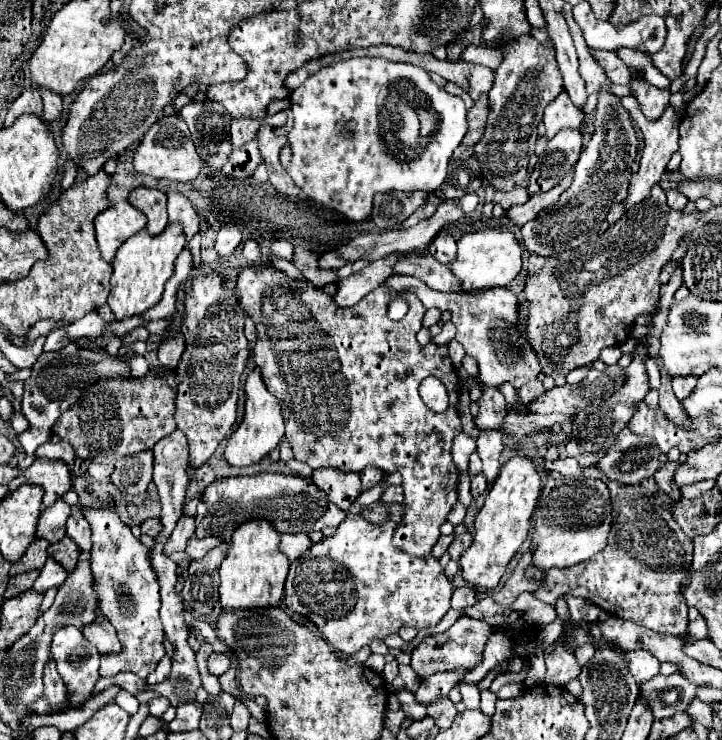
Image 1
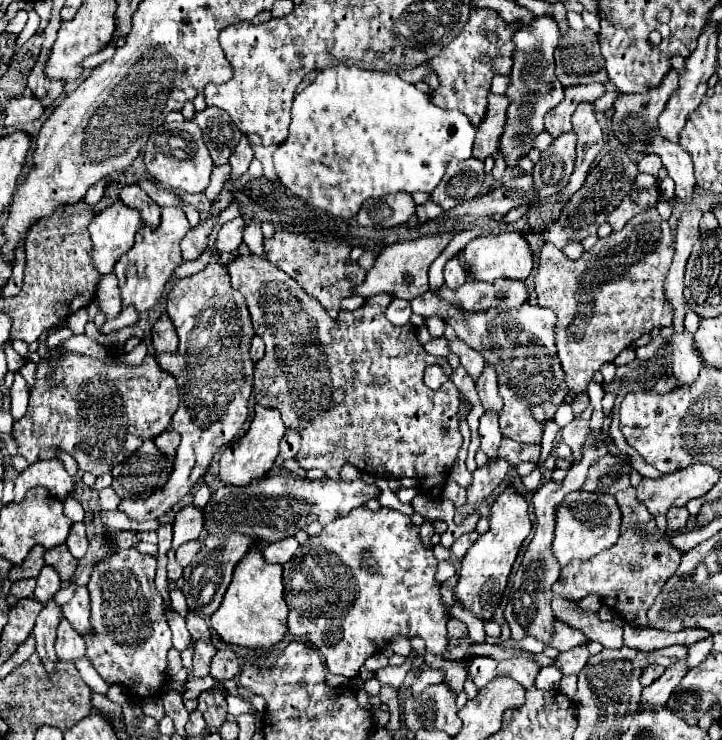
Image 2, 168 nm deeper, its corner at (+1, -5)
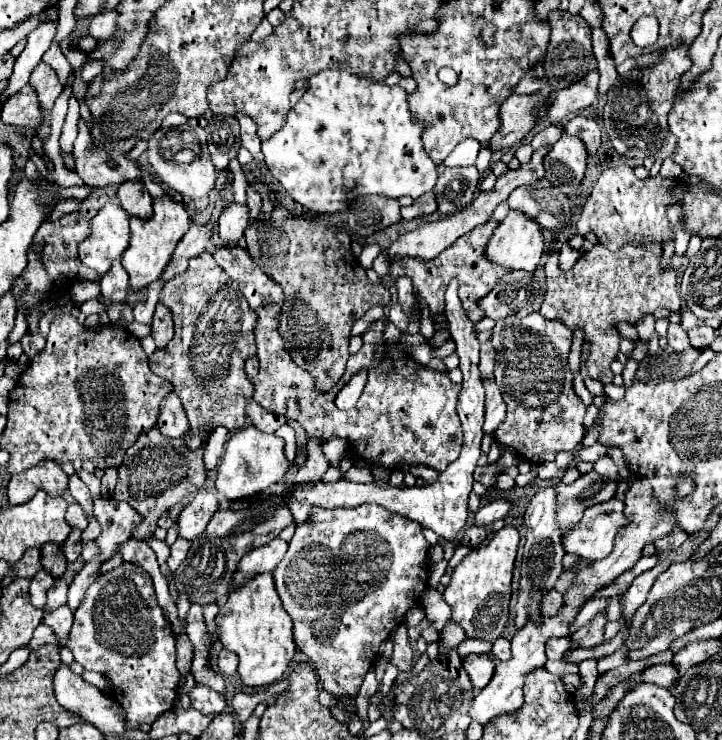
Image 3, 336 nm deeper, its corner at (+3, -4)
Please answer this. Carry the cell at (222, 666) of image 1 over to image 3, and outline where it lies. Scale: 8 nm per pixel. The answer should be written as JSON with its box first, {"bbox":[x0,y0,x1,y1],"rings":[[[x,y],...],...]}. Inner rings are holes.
{"bbox":[216,650,238,676],"rings":[[[220,650],[218,658],[216,658],[216,664],[218,664],[220,672],[222,672],[222,674],[228,674],[228,676],[232,676],[232,674],[236,672],[236,668],[238,668],[236,654],[230,652],[230,650]]]}

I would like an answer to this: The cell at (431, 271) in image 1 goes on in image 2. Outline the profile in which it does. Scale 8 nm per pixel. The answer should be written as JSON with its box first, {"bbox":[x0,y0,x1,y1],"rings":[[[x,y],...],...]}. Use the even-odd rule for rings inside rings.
{"bbox":[438,281,528,313],"rings":[[[466,281],[462,287],[458,289],[448,289],[446,285],[438,291],[438,297],[442,297],[444,301],[454,301],[460,303],[468,313],[478,313],[478,311],[486,311],[492,307],[502,307],[502,309],[514,309],[522,303],[528,301],[528,289],[524,285],[524,281],[494,281],[494,285],[486,285],[484,281]]]}

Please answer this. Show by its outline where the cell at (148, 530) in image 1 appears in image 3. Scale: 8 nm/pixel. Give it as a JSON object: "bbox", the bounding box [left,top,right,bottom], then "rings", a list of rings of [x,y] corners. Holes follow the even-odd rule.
{"bbox":[114,428,206,540],"rings":[[[156,428],[148,434],[142,434],[126,452],[122,466],[118,468],[118,484],[114,490],[116,500],[126,500],[132,504],[132,508],[138,508],[138,512],[144,516],[144,522],[140,528],[136,528],[134,538],[138,540],[150,540],[158,518],[170,510],[174,504],[182,502],[188,494],[198,490],[206,480],[206,470],[202,464],[202,450],[200,452],[188,452],[184,444],[178,440],[170,440],[162,436]],[[138,464],[148,464],[148,474],[134,474]]]}

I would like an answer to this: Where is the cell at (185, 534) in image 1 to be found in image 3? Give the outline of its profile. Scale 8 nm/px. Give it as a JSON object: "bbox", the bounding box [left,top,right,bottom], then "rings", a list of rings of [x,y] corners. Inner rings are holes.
{"bbox":[178,492,218,540],"rings":[[[198,492],[196,498],[178,516],[178,538],[194,540],[204,532],[212,514],[218,510],[218,498],[214,492]]]}

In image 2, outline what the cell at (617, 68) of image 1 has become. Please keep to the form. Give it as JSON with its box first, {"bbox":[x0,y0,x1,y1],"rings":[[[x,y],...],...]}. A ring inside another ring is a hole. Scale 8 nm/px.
{"bbox":[554,29,606,87],"rings":[[[590,29],[560,35],[558,49],[554,51],[556,77],[562,87],[580,83],[606,83],[606,67],[600,55],[600,45]]]}

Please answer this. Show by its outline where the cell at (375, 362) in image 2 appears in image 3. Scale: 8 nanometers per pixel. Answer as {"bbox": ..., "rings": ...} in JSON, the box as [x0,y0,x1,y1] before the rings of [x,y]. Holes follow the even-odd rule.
{"bbox":[212,244,462,472],"rings":[[[240,244],[218,246],[218,248],[214,248],[212,256],[220,264],[220,268],[234,282],[238,282],[240,292],[246,296],[250,308],[256,312],[258,320],[256,320],[254,334],[256,334],[256,344],[258,344],[256,354],[260,360],[260,372],[252,378],[252,384],[254,384],[254,400],[266,412],[294,418],[306,430],[308,438],[318,438],[322,444],[334,436],[346,440],[350,446],[350,452],[356,458],[362,458],[368,464],[368,468],[380,466],[384,470],[400,470],[404,464],[426,464],[438,472],[444,472],[444,468],[448,468],[448,464],[452,464],[452,460],[456,460],[456,456],[460,456],[462,428],[460,428],[460,418],[456,412],[460,386],[452,384],[452,380],[448,378],[446,372],[438,372],[438,370],[430,370],[428,366],[420,366],[408,352],[402,350],[402,346],[386,342],[386,338],[384,338],[384,330],[388,326],[386,316],[370,324],[370,328],[362,334],[362,340],[364,340],[362,348],[348,358],[348,370],[344,372],[344,376],[338,380],[338,384],[334,388],[330,388],[326,394],[322,394],[316,390],[314,378],[310,376],[310,372],[302,370],[294,360],[290,360],[290,354],[284,348],[284,340],[280,334],[280,312],[284,312],[284,290],[280,288],[280,284],[276,284],[268,274],[264,274],[260,270],[260,266],[252,260],[248,250]],[[376,352],[382,352],[380,360],[374,360]],[[360,370],[368,372],[368,382],[360,396],[360,404],[356,404],[348,412],[342,412],[336,408],[334,398],[344,388],[344,384],[350,380],[350,376]]]}

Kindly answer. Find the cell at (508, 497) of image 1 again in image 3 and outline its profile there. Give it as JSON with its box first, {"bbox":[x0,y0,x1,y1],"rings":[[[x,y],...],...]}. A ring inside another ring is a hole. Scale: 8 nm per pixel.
{"bbox":[444,526,518,642],"rings":[[[504,526],[500,528],[486,546],[476,546],[472,552],[454,568],[452,580],[444,590],[444,600],[452,608],[452,620],[458,622],[468,636],[494,642],[502,636],[502,630],[508,620],[508,602],[510,602],[510,580],[518,548],[518,528]]]}

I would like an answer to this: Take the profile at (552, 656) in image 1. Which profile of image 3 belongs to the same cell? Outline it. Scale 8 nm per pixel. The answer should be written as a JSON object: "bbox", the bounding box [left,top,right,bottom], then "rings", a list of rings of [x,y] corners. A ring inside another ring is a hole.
{"bbox":[572,612,606,648],"rings":[[[604,612],[594,616],[592,624],[580,628],[578,632],[572,634],[572,642],[578,644],[578,648],[596,648],[602,642],[602,634],[604,634],[604,624],[606,624],[606,616]]]}

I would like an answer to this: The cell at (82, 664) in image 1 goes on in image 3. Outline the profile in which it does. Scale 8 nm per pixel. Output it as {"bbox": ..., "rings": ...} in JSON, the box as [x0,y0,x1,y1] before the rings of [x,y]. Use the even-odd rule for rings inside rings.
{"bbox":[44,606,72,646],"rings":[[[60,606],[56,608],[56,612],[44,614],[44,622],[54,630],[58,638],[58,646],[66,646],[72,628],[72,610],[68,606]]]}

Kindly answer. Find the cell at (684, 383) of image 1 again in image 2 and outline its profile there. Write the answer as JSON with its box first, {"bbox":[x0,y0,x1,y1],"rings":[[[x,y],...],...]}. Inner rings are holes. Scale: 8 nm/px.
{"bbox":[672,331,702,385],"rings":[[[684,331],[672,335],[672,373],[678,379],[678,385],[692,383],[702,369],[702,355],[694,345],[694,337]]]}

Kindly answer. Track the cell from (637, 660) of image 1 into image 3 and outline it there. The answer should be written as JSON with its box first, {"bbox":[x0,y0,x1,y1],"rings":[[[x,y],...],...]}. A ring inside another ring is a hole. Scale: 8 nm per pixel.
{"bbox":[642,664,676,688],"rings":[[[656,664],[648,666],[642,672],[642,682],[650,682],[662,688],[670,688],[670,684],[676,680],[676,670],[672,670],[672,664]]]}

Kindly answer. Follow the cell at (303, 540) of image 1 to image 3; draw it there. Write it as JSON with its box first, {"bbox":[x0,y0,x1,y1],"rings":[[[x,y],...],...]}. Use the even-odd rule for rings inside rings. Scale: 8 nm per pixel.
{"bbox":[234,538,288,586],"rings":[[[276,538],[272,540],[270,544],[266,546],[260,546],[252,552],[248,552],[242,562],[240,562],[240,568],[236,570],[236,576],[234,576],[234,586],[246,582],[248,578],[252,578],[254,574],[260,574],[260,572],[272,572],[280,560],[284,558],[288,550],[288,542],[284,542],[282,538]]]}

